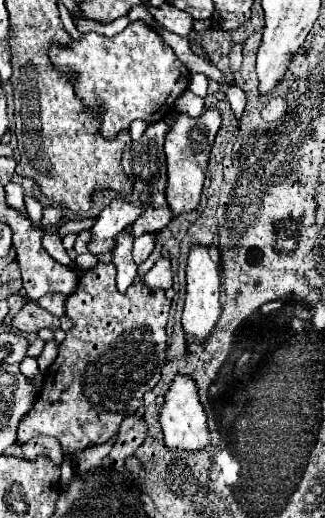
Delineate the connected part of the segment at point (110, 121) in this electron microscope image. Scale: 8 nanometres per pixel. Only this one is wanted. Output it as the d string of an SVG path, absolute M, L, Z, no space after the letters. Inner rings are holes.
M143 21L129 23L127 29L115 37L85 33L83 39L73 41L71 47L51 47L51 61L57 71L77 75L75 91L87 107L99 111L101 103L105 103L101 133L109 139L129 129L135 119L145 123L165 119L175 109L177 97L187 89L191 79L189 69L177 59L173 49Z

